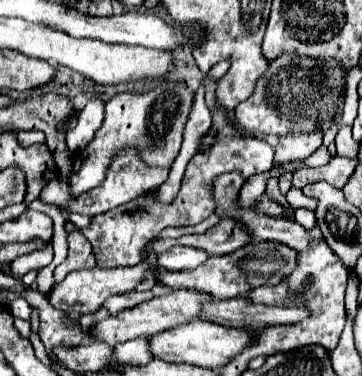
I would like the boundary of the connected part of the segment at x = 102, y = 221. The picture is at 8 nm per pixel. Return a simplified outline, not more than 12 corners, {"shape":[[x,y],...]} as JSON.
{"shape":[[213,114],[169,206],[143,194],[83,230],[101,268],[141,262],[167,226],[215,212],[213,180],[273,168],[273,146]]}

